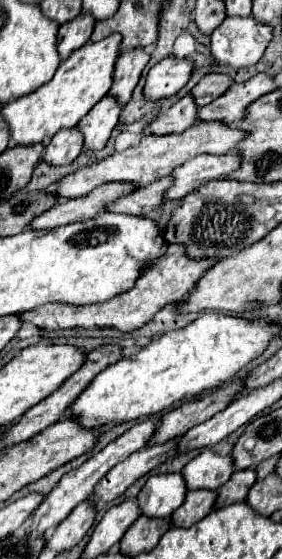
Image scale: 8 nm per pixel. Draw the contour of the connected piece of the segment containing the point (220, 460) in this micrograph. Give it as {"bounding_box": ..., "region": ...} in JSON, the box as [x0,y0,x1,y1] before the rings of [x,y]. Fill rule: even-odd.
{"bounding_box":[181,449,235,491],"region":[[[203,449],[181,469],[181,475],[189,491],[195,491],[195,489],[217,491],[231,477],[233,471],[235,467],[231,457],[219,457],[209,449]]]}

